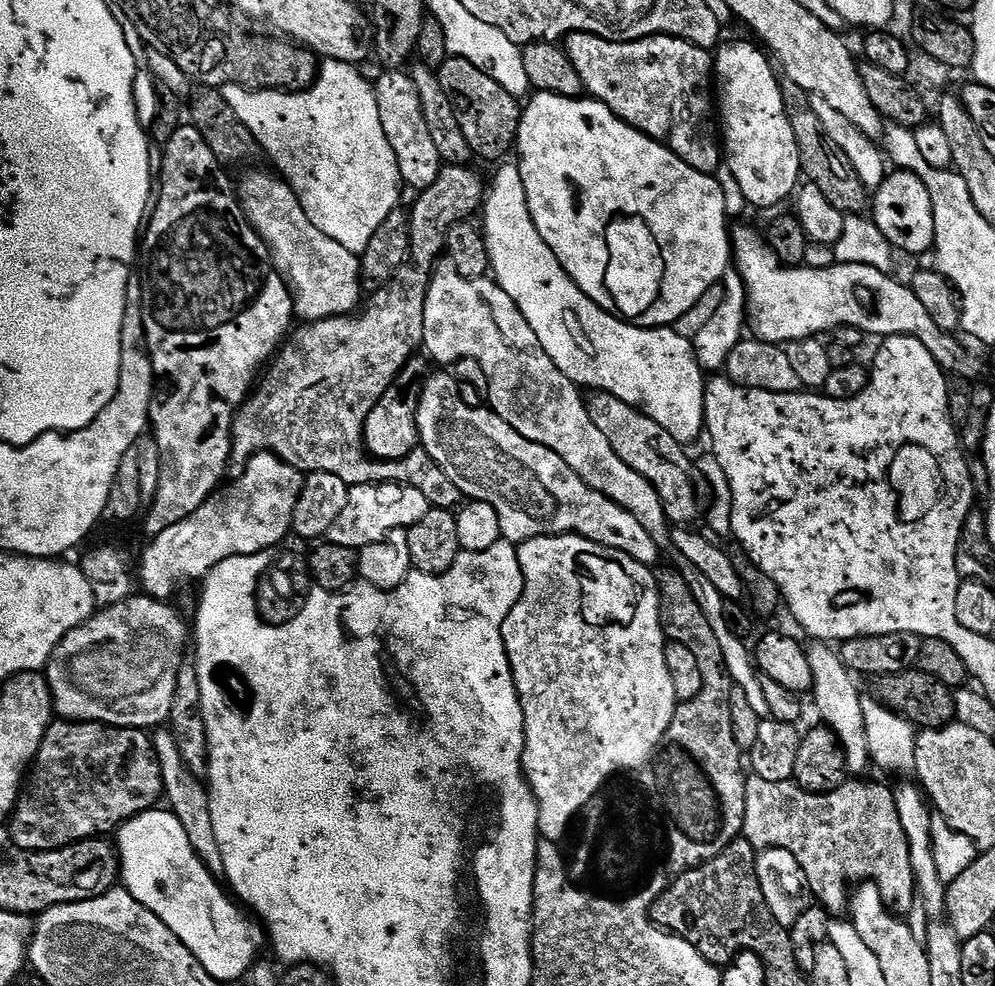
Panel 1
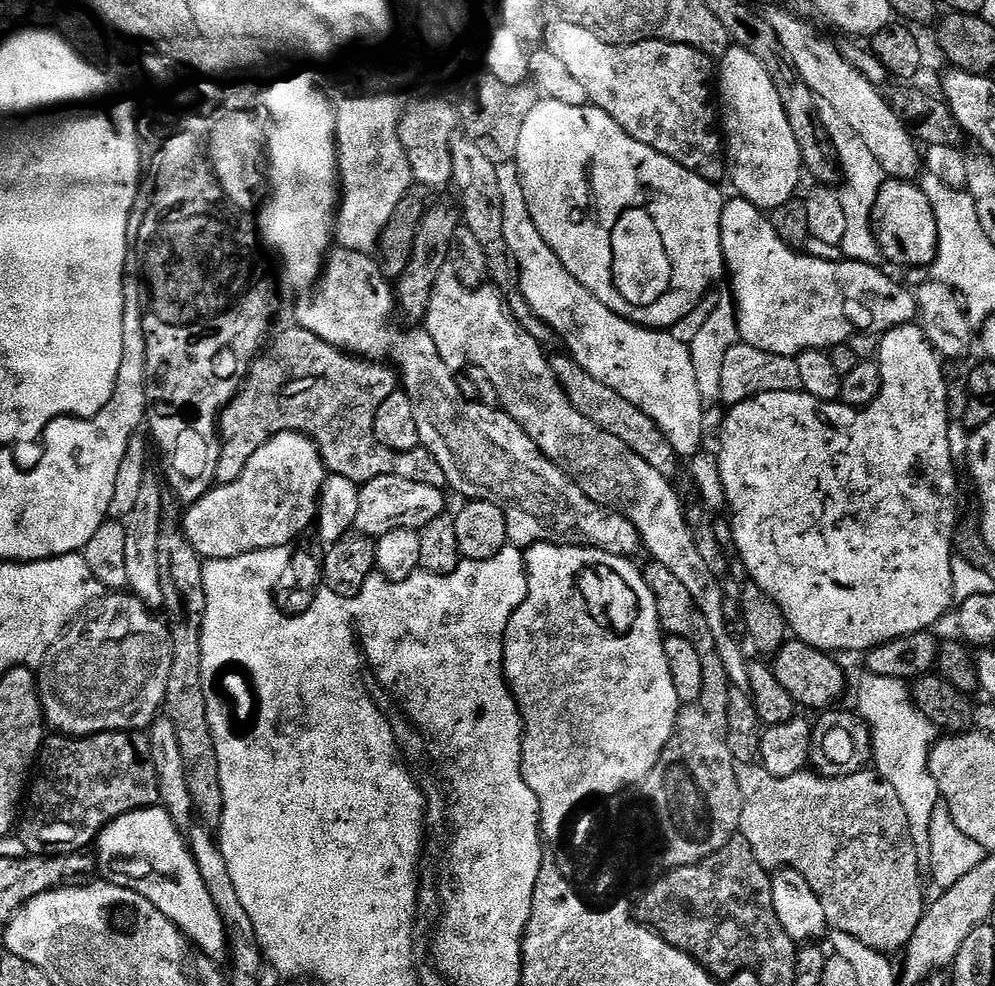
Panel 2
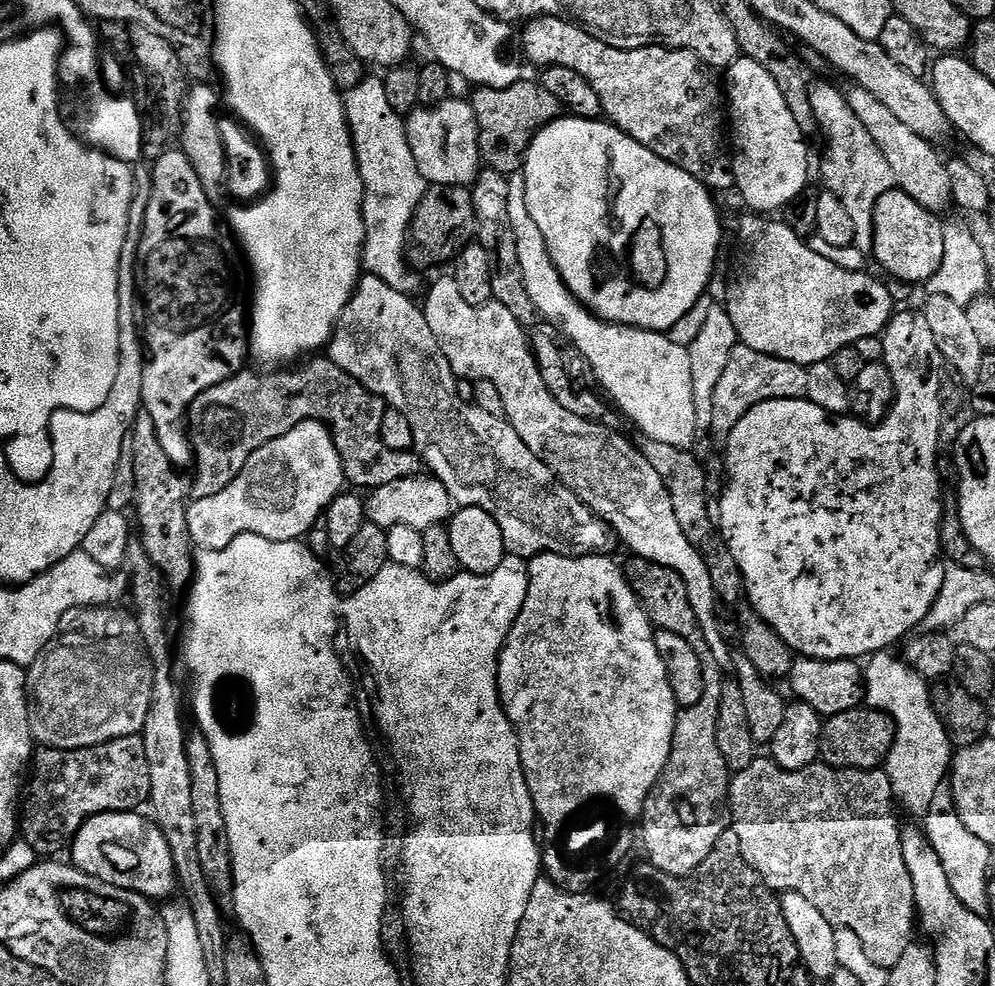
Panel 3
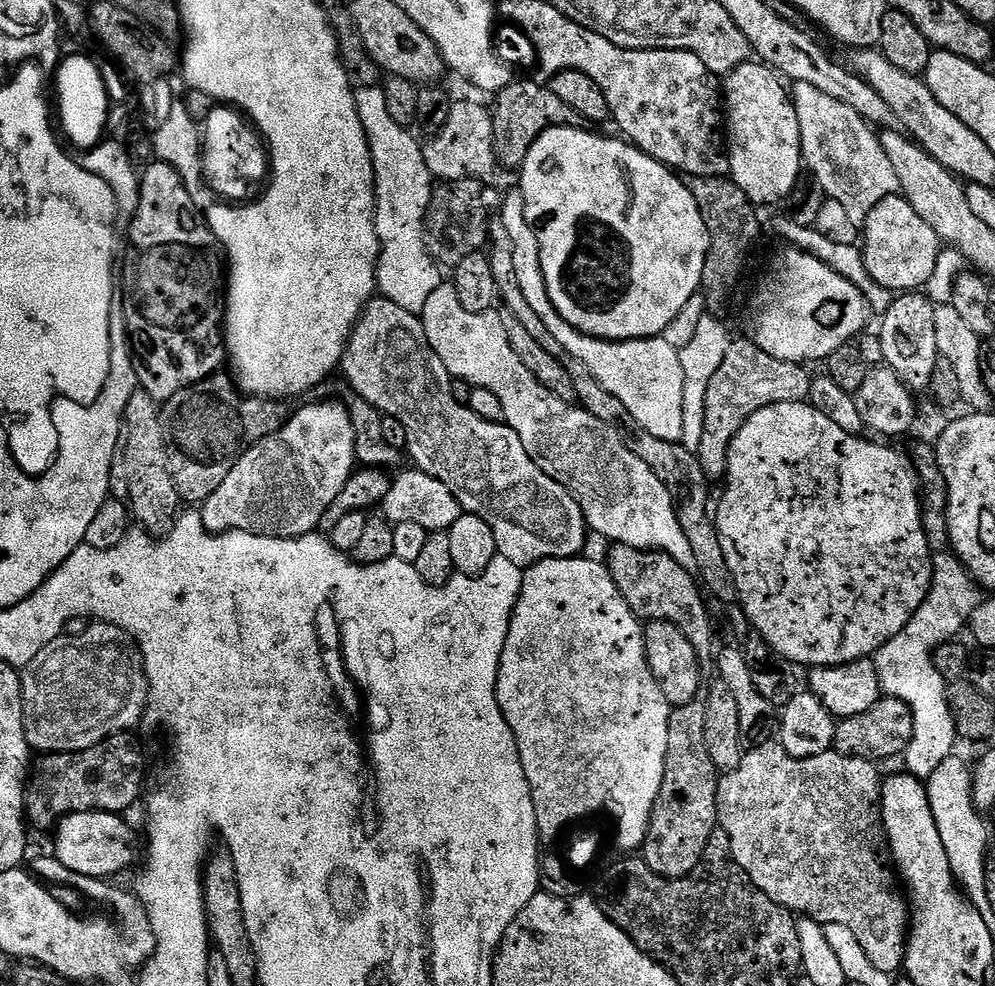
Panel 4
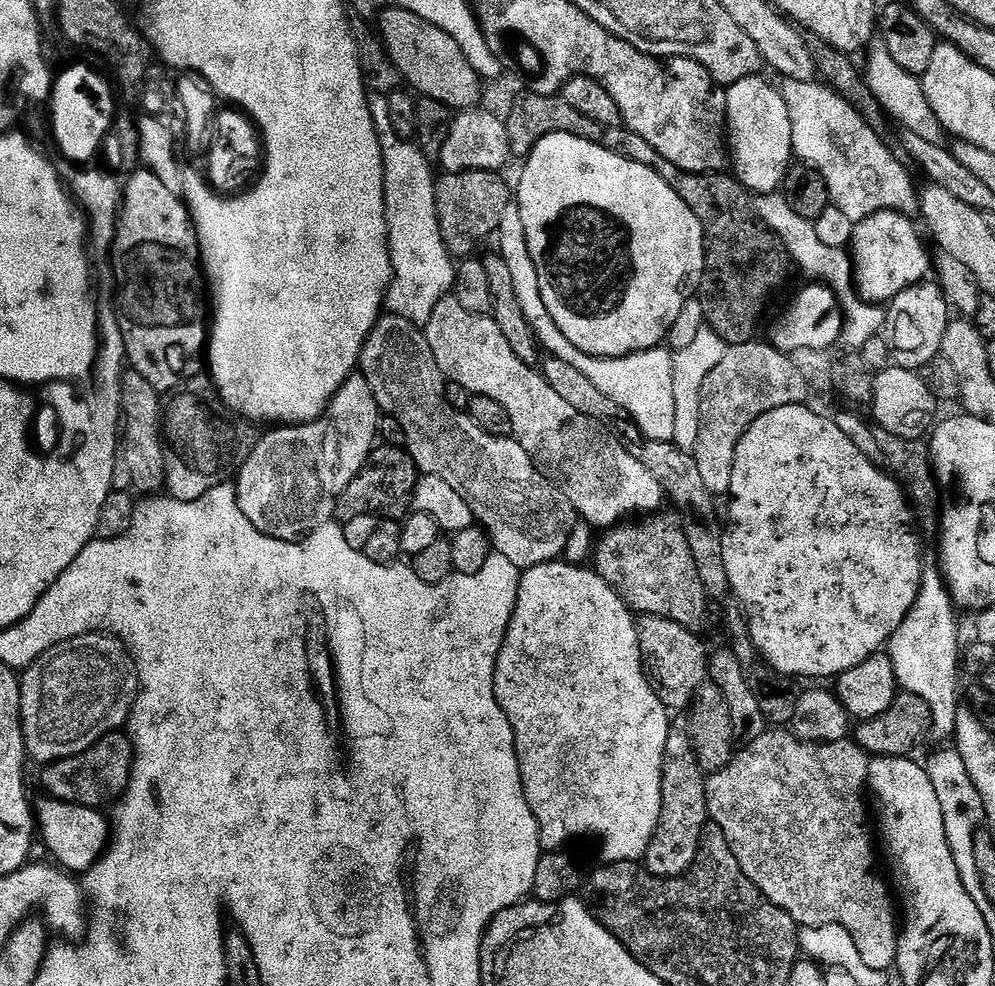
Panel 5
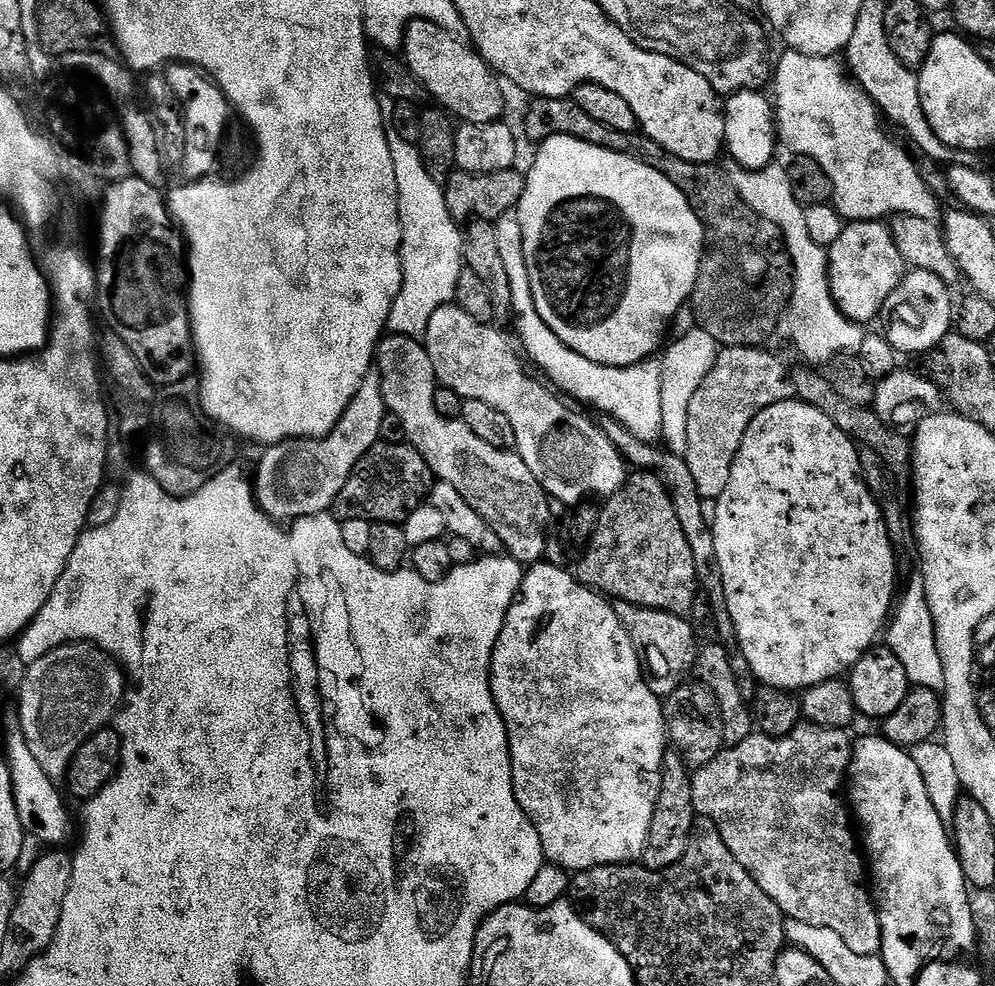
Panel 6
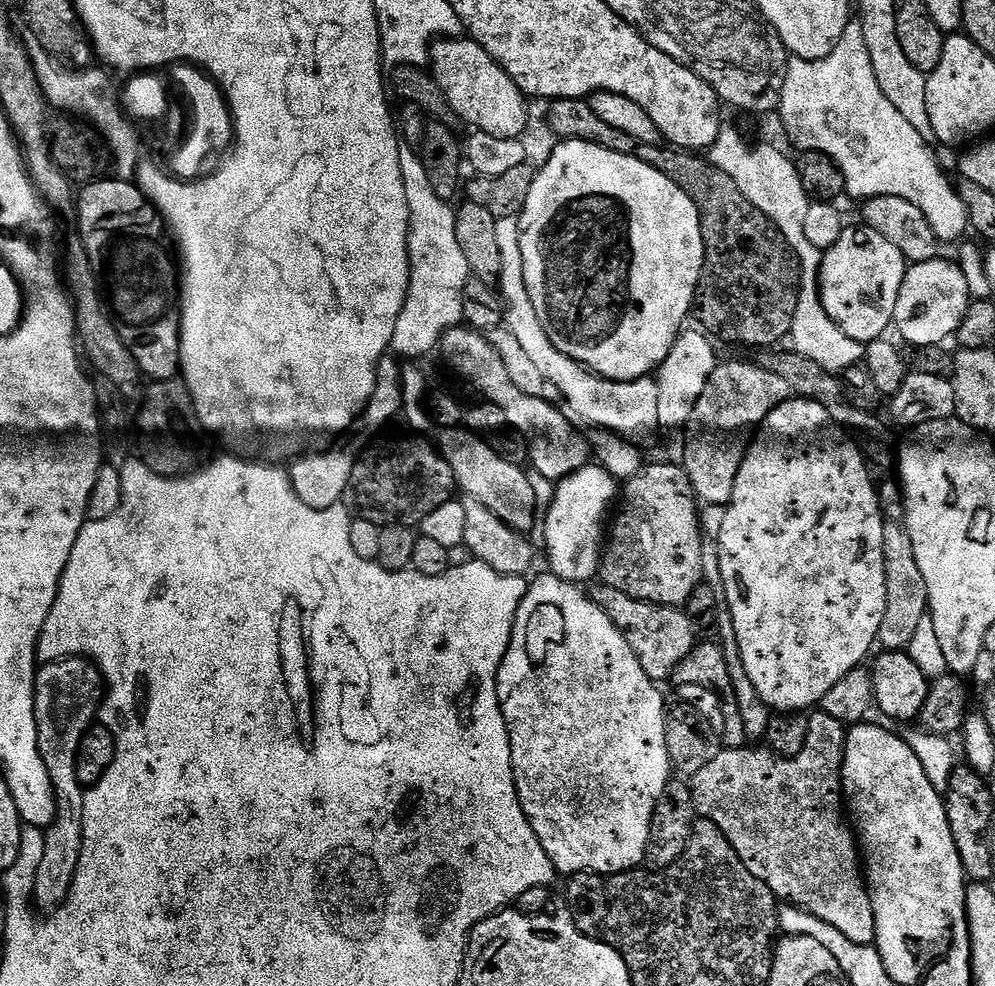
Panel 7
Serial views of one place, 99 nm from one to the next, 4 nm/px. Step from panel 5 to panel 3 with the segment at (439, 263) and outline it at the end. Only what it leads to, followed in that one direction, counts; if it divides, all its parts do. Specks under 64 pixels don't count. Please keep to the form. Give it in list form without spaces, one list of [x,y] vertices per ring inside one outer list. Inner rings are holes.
[[[365,78],[361,84],[354,86],[344,96],[344,112],[348,116],[348,128],[352,131],[352,145],[356,151],[358,170],[362,174],[364,187],[364,262],[363,271],[374,278],[382,278],[386,286],[394,286],[399,292],[415,293],[420,280],[408,269],[408,260],[404,251],[410,248],[410,229],[412,215],[418,210],[426,191],[426,182],[418,170],[418,162],[414,162],[414,154],[410,154],[410,142],[406,120],[401,113],[390,106],[386,98],[386,86],[383,79]]]

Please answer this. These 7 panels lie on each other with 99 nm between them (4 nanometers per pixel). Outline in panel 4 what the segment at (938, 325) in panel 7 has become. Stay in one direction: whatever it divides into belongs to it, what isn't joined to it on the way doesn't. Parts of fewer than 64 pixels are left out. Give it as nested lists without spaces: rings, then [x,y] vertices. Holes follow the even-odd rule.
[[[919,291],[900,294],[895,297],[890,306],[882,314],[884,320],[878,329],[882,342],[882,354],[887,367],[894,369],[905,384],[913,390],[927,389],[930,378],[934,374],[934,366],[938,359],[936,339],[934,338],[934,314],[937,305],[933,304],[926,295]]]

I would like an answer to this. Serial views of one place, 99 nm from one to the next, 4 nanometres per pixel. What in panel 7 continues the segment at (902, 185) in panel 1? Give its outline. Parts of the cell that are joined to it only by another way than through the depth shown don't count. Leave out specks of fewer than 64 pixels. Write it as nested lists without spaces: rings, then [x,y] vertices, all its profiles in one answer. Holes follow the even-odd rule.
[[[863,226],[845,227],[842,238],[826,249],[820,262],[820,297],[826,314],[840,327],[842,334],[846,334],[846,338],[854,338],[854,342],[866,346],[871,340],[881,339],[887,333],[884,331],[891,326],[892,319],[897,319],[898,298],[909,267],[902,250],[898,250],[898,246],[893,246],[887,238],[882,238],[878,230]]]

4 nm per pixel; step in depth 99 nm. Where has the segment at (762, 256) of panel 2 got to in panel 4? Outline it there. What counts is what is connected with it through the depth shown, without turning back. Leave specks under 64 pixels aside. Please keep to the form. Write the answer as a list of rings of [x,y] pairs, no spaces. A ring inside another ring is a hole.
[[[788,250],[788,253],[776,264],[776,269],[765,278],[752,300],[752,333],[750,339],[770,358],[778,358],[782,362],[794,362],[807,365],[808,360],[827,361],[838,346],[855,341],[865,331],[870,309],[862,290],[854,286],[842,274],[830,270],[826,262],[814,258],[799,250]]]

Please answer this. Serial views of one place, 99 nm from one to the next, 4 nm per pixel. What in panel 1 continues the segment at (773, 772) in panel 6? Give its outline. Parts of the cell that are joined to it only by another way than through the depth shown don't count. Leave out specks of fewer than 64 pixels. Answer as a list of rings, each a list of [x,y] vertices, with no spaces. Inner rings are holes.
[[[749,775],[747,781],[746,818],[744,819],[743,839],[749,840],[752,847],[757,850],[763,850],[765,848],[790,850],[790,854],[794,854],[794,858],[798,858],[798,866],[802,866],[802,874],[806,874],[808,889],[811,890],[815,903],[819,907],[824,908],[830,914],[843,913],[840,911],[843,908],[845,911],[850,904],[850,887],[848,888],[848,883],[851,880],[856,880],[855,882],[870,882],[874,886],[878,886],[878,890],[886,902],[889,912],[894,912],[901,918],[907,917],[906,914],[912,907],[917,907],[916,875],[910,866],[910,846],[906,842],[906,830],[902,830],[902,822],[898,819],[898,810],[892,797],[893,789],[891,787],[887,788],[884,784],[851,784],[851,782],[845,782],[832,792],[807,792],[792,780],[787,780],[786,782],[766,782],[765,779]]]

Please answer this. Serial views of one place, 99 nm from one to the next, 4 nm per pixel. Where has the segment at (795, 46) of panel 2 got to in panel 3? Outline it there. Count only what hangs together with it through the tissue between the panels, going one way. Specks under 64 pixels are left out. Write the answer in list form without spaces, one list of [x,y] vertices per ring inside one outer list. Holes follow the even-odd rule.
[[[855,86],[849,89],[846,99],[850,110],[854,110],[858,122],[866,126],[870,138],[874,138],[878,150],[882,150],[882,158],[890,162],[895,187],[906,193],[912,199],[912,203],[922,205],[933,214],[940,214],[944,207],[949,207],[952,204],[950,180],[945,161],[940,161],[939,154],[932,149],[935,147],[918,134],[914,134],[914,130],[910,130],[910,126],[905,126],[891,110],[886,110],[886,106],[882,106],[882,102],[874,98],[874,94]]]

